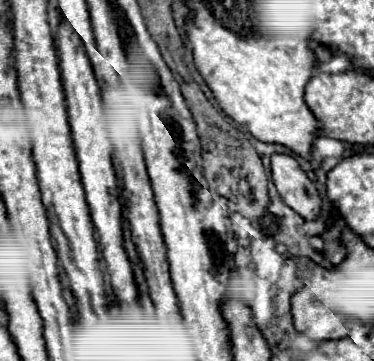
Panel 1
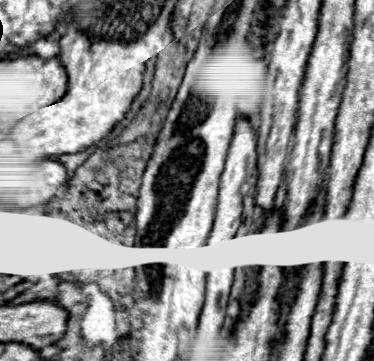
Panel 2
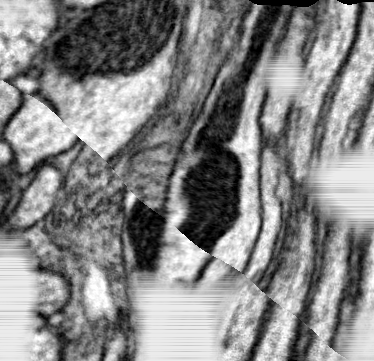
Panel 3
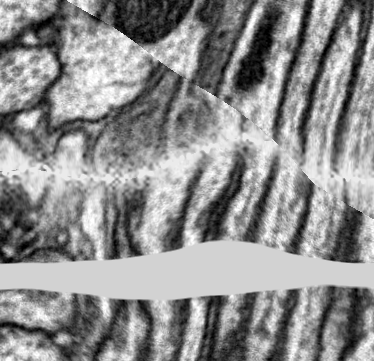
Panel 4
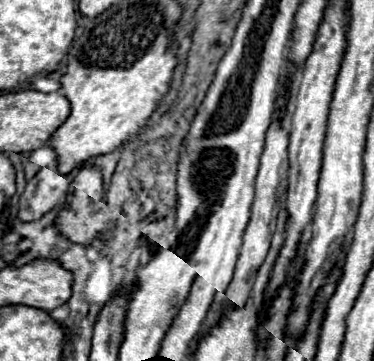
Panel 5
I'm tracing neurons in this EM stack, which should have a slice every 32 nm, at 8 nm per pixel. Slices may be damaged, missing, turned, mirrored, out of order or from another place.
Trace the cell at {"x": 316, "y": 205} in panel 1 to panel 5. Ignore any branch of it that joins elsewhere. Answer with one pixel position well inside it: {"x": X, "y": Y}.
{"x": 44, "y": 191}

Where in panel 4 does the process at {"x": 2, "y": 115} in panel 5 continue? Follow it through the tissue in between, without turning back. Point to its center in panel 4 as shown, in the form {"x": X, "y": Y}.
{"x": 17, "y": 80}

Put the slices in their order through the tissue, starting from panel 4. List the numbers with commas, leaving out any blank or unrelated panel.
4, 1, 5, 2, 3

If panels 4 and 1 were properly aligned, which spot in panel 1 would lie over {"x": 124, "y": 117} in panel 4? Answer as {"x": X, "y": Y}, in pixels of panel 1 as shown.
{"x": 233, "y": 132}

